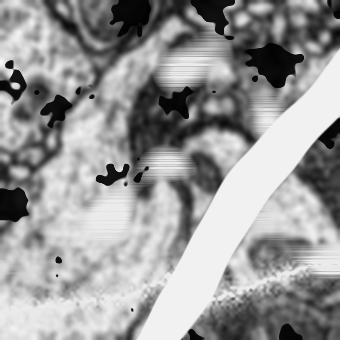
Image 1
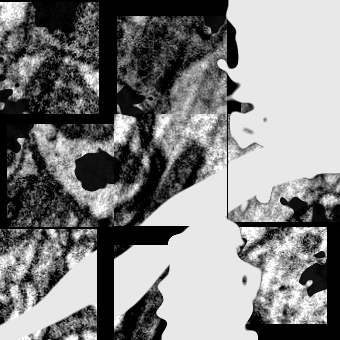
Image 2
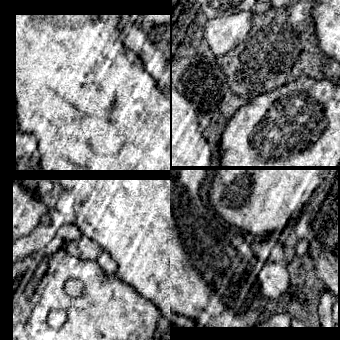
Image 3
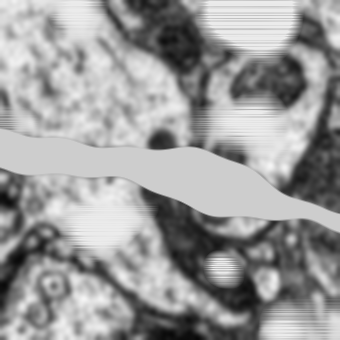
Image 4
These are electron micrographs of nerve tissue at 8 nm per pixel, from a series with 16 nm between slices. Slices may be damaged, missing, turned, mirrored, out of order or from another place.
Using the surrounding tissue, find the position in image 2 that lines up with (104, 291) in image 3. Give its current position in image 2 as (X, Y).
(280, 247)

